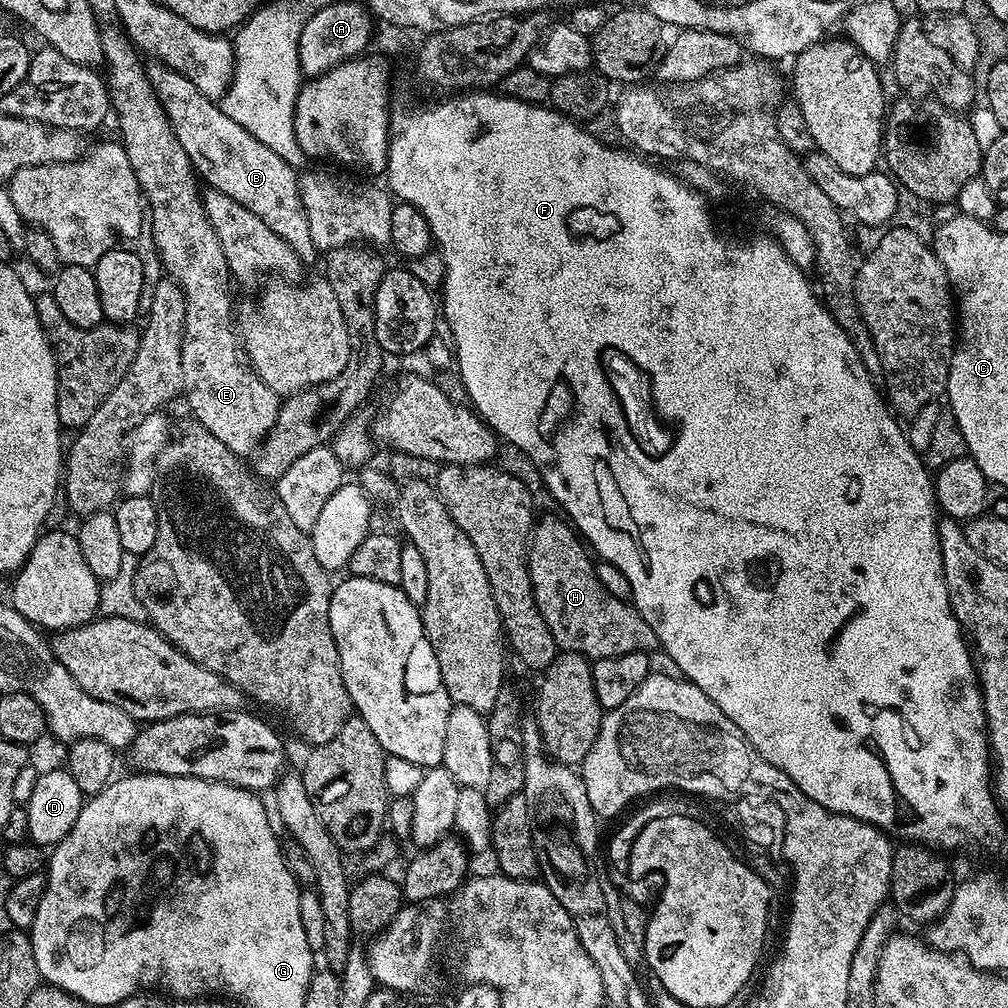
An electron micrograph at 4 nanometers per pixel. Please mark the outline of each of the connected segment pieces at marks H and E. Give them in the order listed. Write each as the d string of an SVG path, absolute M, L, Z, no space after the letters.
M563 515L544 516L541 520L539 517L535 521L532 539L528 542L528 569L538 610L542 618L546 618L546 626L550 626L550 634L554 634L557 649L577 652L588 657L589 661L595 662L602 658L614 658L618 654L651 653L652 647L657 647L658 641L654 630L648 625L646 618L642 618L636 605L628 600L614 598L614 594L610 594L610 590L602 586L602 582L596 577L596 564L585 541Z
M105 23L100 30L104 64L106 65L106 69L108 68L108 72L106 71L106 83L110 93L110 108L114 113L114 120L116 116L117 122L120 123L121 137L119 136L119 139L122 141L124 149L126 150L126 158L130 158L130 166L134 170L134 178L138 178L138 186L140 187L143 199L146 201L146 212L147 215L151 217L153 224L153 242L156 245L156 252L159 256L159 260L161 264L163 264L163 271L184 289L186 322L184 323L184 341L182 342L182 396L183 399L188 399L188 408L194 415L196 415L195 423L199 425L199 427L205 428L210 434L214 434L214 438L218 438L218 442L222 442L222 446L229 448L235 456L248 458L260 447L260 443L264 441L265 436L268 435L268 432L274 426L274 422L278 418L278 410L280 409L282 400L281 397L277 396L274 390L270 390L270 386L266 386L266 382L262 382L262 378L256 376L255 372L252 371L252 366L248 357L244 354L242 341L238 335L238 324L234 319L234 308L232 312L232 296L228 293L230 273L228 271L228 263L226 262L226 254L222 254L218 238L214 234L214 230L210 226L210 222L204 213L201 181L196 175L195 168L192 167L192 162L186 154L186 150L182 148L182 142L178 142L178 138L170 126L168 115L164 109L164 103L158 98L156 87L152 85L150 78L148 77L145 61L140 61L140 59L142 59L141 53L138 51L136 45L125 36L119 23L111 23L112 24L108 25Z

